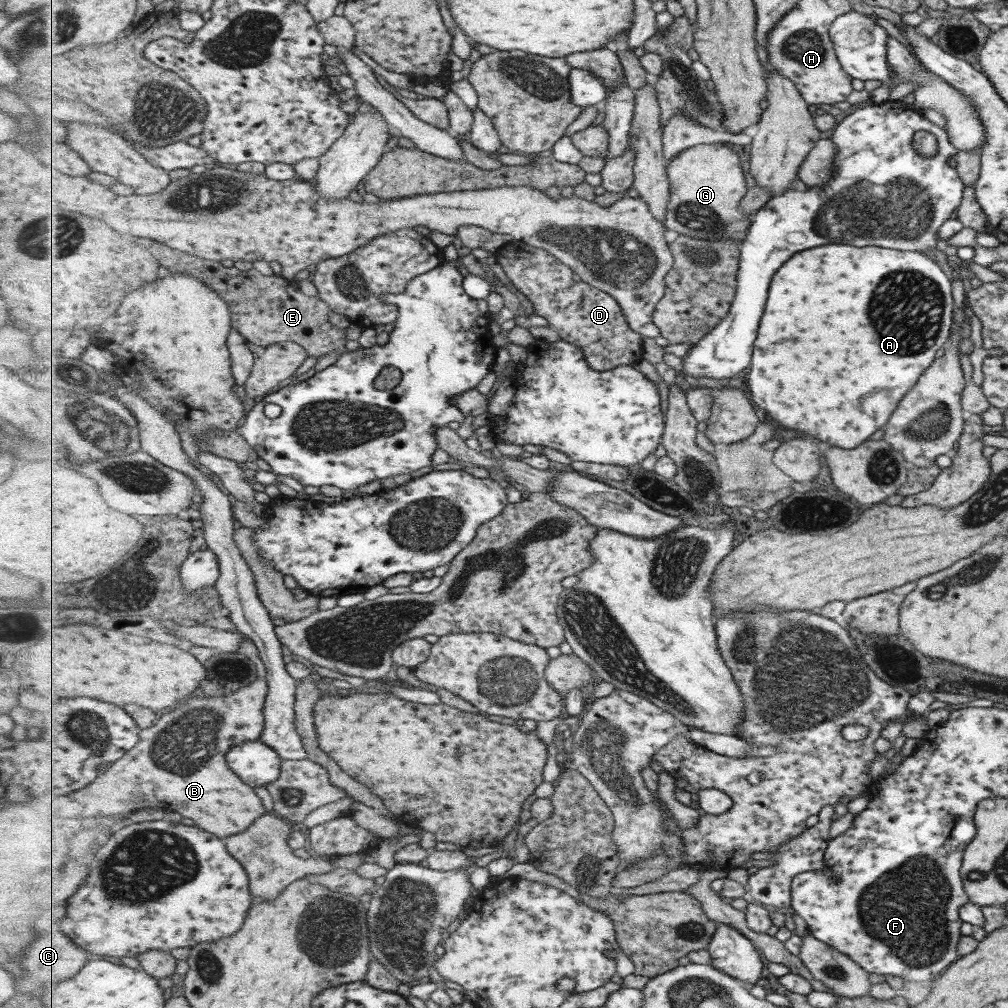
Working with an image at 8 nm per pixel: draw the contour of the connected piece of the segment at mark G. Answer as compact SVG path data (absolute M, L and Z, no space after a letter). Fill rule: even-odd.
M700 144L677 154L667 163L671 181L671 203L666 216L667 230L700 240L733 240L741 244L755 215L742 212L742 201L750 192L739 154L727 144Z

